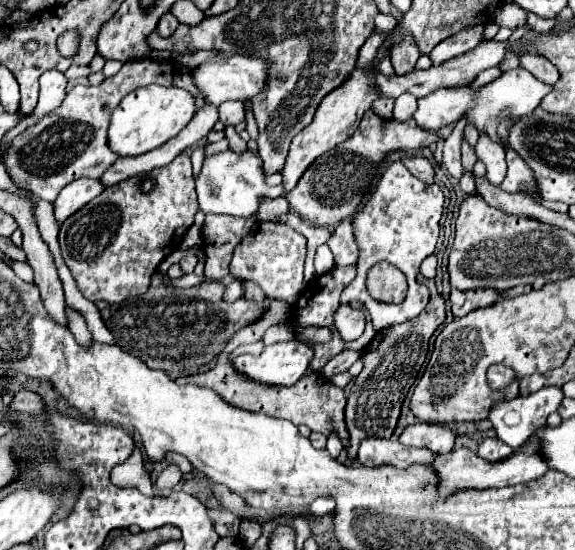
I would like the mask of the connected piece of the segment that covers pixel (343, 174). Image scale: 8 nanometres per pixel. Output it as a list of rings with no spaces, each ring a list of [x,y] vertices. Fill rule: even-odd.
[[[368,110],[358,126],[358,130],[342,144],[332,148],[330,152],[316,158],[310,168],[304,172],[296,188],[286,196],[290,210],[298,212],[302,218],[316,226],[336,228],[344,218],[352,216],[370,190],[378,184],[378,166],[388,152],[402,150],[412,154],[414,148],[424,148],[438,140],[436,132],[422,130],[414,118],[406,122],[384,120]]]

